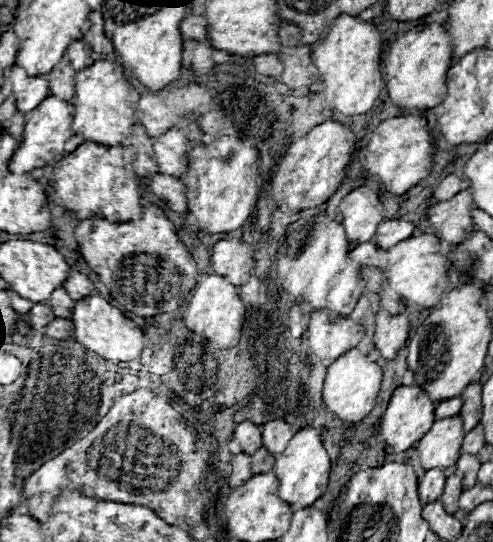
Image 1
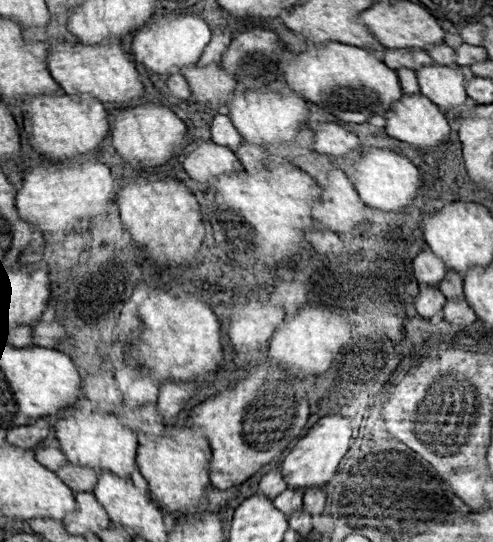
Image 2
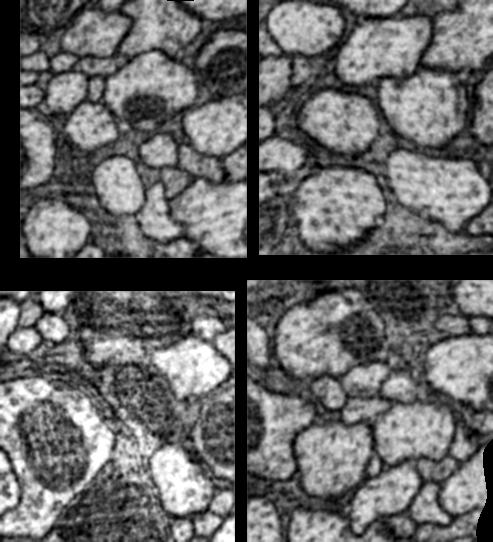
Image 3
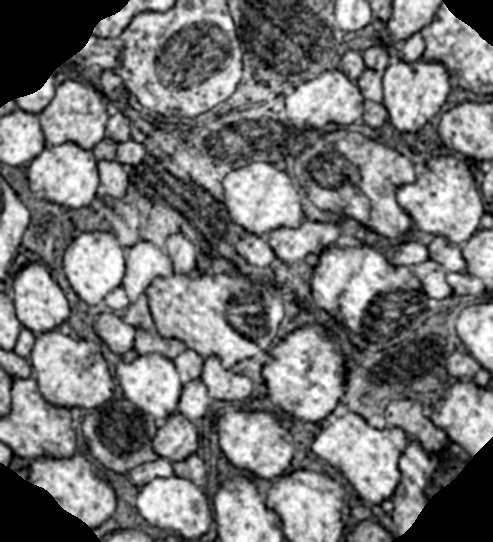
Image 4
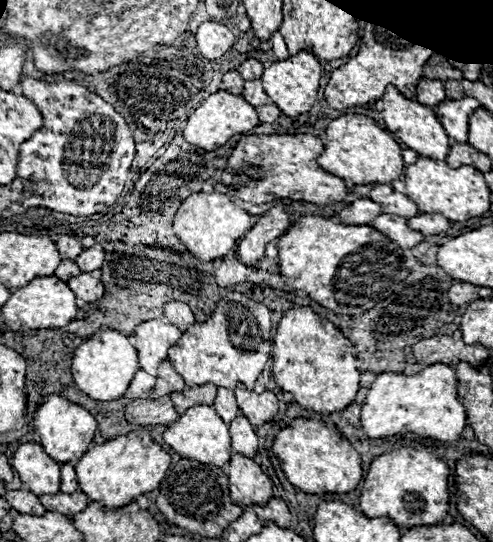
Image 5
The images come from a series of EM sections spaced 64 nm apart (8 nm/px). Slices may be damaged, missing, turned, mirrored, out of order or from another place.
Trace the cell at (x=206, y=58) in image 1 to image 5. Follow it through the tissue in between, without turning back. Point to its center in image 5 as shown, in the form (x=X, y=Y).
(x=462, y=293)

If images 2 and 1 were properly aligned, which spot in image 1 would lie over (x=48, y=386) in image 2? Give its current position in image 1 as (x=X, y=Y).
(x=142, y=57)

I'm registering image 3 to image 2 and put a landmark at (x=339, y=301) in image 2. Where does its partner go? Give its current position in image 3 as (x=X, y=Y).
(x=159, y=326)

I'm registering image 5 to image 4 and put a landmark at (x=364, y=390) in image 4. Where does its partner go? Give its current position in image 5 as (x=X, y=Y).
(x=376, y=353)

